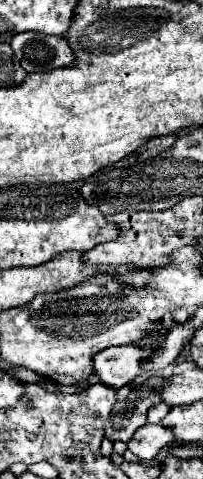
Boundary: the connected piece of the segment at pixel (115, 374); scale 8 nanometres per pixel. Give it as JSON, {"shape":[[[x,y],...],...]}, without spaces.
{"shape":[[[119,345],[119,347],[107,347],[95,355],[95,377],[113,387],[125,387],[133,383],[133,379],[143,371],[143,365],[147,359],[153,359],[153,355],[159,351],[159,347],[137,347],[137,345]]]}

